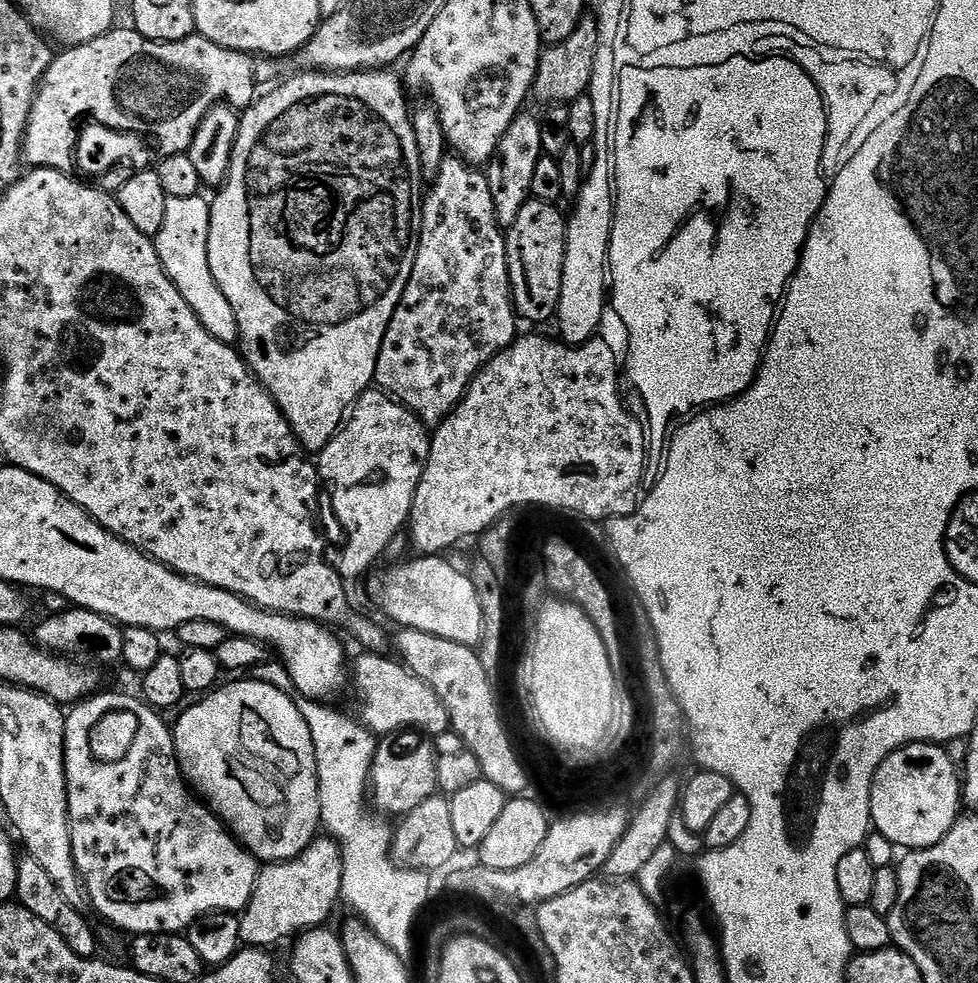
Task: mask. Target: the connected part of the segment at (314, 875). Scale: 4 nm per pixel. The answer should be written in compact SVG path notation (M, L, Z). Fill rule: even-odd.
M331 838L313 840L302 855L292 860L265 863L250 902L239 913L241 945L268 950L271 944L291 941L312 928L327 925L336 904L341 903L342 868L343 854Z

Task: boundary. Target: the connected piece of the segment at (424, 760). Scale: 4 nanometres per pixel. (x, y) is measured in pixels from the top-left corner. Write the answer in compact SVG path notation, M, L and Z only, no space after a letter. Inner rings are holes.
M384 738L376 745L370 777L370 804L385 817L403 818L416 806L422 806L426 798L437 795L436 754L431 743L420 744L409 752L403 752L402 749L395 748L392 742L391 739Z

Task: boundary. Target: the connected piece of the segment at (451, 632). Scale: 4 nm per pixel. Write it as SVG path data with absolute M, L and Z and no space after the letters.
M439 555L423 556L416 560L410 564L400 564L389 572L377 571L371 577L372 596L377 606L394 623L400 624L396 626L401 629L413 628L459 644L479 645L483 636L482 608L470 576L460 573Z

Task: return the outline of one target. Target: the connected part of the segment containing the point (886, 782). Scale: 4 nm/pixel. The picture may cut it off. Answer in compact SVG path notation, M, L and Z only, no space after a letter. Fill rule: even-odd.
M908 744L878 766L872 783L872 822L880 833L897 849L915 850L934 846L956 824L962 812L962 776L958 764L944 753L938 744Z

